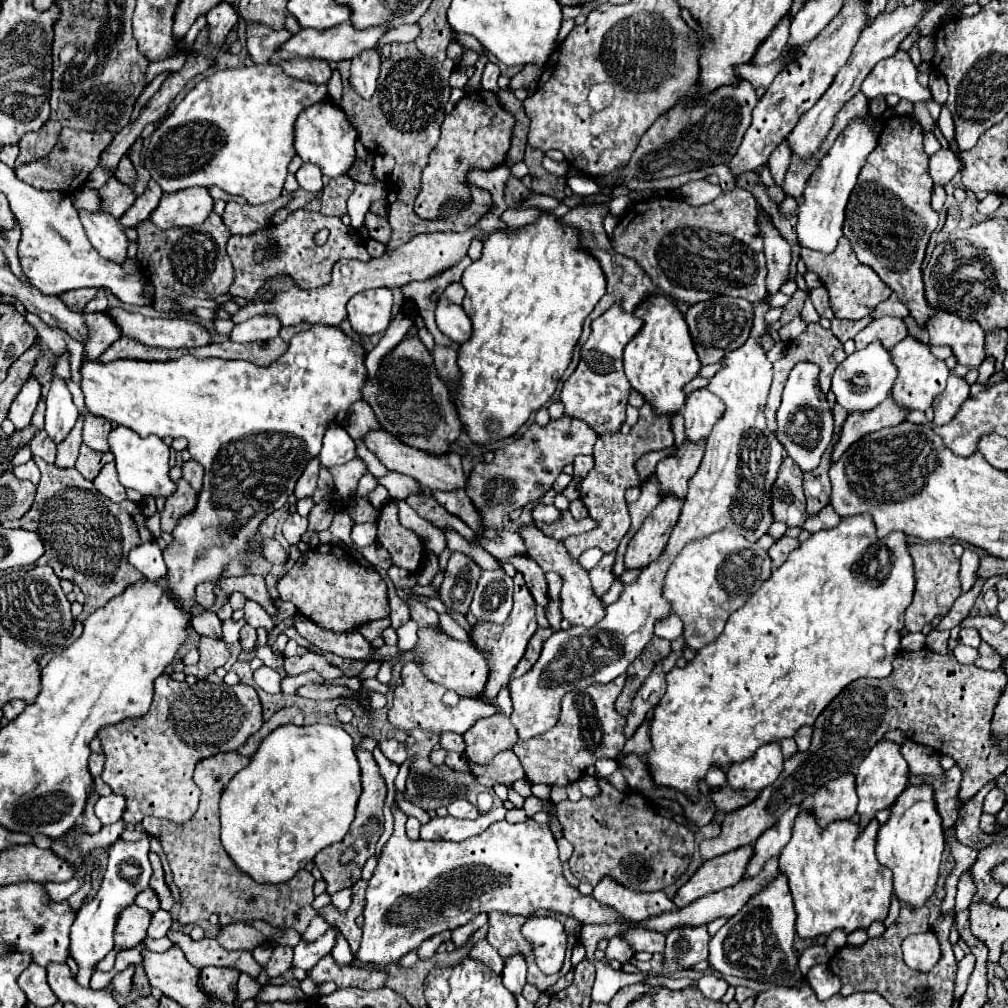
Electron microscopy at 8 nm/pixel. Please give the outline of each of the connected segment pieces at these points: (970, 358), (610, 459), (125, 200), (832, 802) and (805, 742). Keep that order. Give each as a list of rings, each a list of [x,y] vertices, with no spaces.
[[[937,309],[927,319],[927,331],[933,345],[949,345],[961,365],[977,369],[985,359],[985,331],[973,319],[961,319],[957,313]]]
[[[645,403],[639,409],[637,425],[631,429],[629,435],[623,435],[621,431],[613,435],[599,435],[595,443],[595,467],[589,471],[589,475],[581,481],[581,501],[589,511],[589,517],[597,521],[597,527],[593,531],[587,531],[585,535],[575,535],[565,539],[565,547],[569,555],[579,557],[589,547],[599,547],[603,553],[615,551],[621,537],[629,529],[629,509],[625,503],[625,489],[641,485],[641,477],[635,469],[635,463],[651,449],[665,449],[673,445],[673,431],[671,431],[671,419],[669,415],[656,415],[649,403]]]
[[[113,175],[109,177],[109,181],[99,189],[101,197],[103,197],[103,205],[101,211],[111,213],[113,217],[121,217],[135,201],[135,191],[131,185],[121,183],[119,179],[115,179]]]
[[[841,775],[841,779],[833,779],[833,783],[827,783],[825,787],[821,787],[821,791],[817,791],[817,795],[813,795],[813,813],[817,817],[817,823],[821,827],[825,827],[831,821],[837,819],[851,819],[857,813],[857,793],[855,793],[855,775]]]
[[[801,727],[795,735],[798,751],[804,752],[811,743],[811,727]]]

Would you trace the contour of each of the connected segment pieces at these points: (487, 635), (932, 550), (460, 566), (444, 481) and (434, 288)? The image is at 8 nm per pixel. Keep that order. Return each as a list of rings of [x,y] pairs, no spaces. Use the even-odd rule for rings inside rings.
[[[517,573],[513,577],[515,581],[515,591],[513,591],[513,609],[509,619],[495,627],[495,625],[473,625],[471,631],[471,639],[475,643],[475,647],[483,653],[489,653],[487,663],[489,663],[489,681],[485,687],[485,699],[495,699],[499,689],[505,687],[509,683],[509,675],[515,669],[515,665],[519,663],[519,659],[525,653],[525,647],[529,643],[529,639],[533,637],[533,633],[537,631],[537,617],[535,617],[535,603],[533,603],[533,595],[529,595],[529,587],[525,587],[525,579],[521,579],[521,573]]]
[[[919,541],[909,545],[909,553],[915,561],[915,597],[913,603],[905,611],[905,627],[909,631],[921,631],[927,623],[931,623],[935,617],[943,617],[949,613],[949,607],[955,603],[955,599],[961,595],[961,583],[959,583],[959,559],[953,555],[949,543],[931,543],[931,541]]]
[[[453,551],[445,571],[445,581],[439,591],[441,601],[459,613],[467,613],[479,577],[481,567],[475,561],[471,561],[471,557],[467,557],[465,553]]]
[[[379,429],[379,431],[371,431],[365,437],[365,445],[377,455],[377,459],[389,469],[389,471],[397,471],[403,475],[409,475],[413,479],[417,479],[423,487],[429,489],[441,489],[441,491],[451,491],[451,489],[463,489],[467,477],[463,475],[461,469],[461,455],[449,451],[449,455],[445,455],[445,459],[433,459],[433,455],[425,455],[425,451],[417,451],[415,447],[405,447],[405,443],[401,443],[399,439],[393,439],[393,435],[389,435],[387,431]]]
[[[465,255],[465,259],[461,259],[461,263],[457,263],[457,267],[451,267],[449,271],[445,271],[447,275],[443,273],[441,279],[437,279],[437,281],[423,281],[423,283],[409,283],[409,285],[401,287],[401,293],[403,293],[405,297],[415,299],[415,303],[417,303],[417,307],[419,307],[419,311],[421,311],[421,317],[425,319],[425,325],[427,325],[427,329],[429,329],[429,332],[433,335],[435,343],[455,351],[458,351],[459,344],[450,340],[439,330],[439,327],[435,325],[435,315],[433,315],[435,305],[433,305],[433,303],[437,301],[437,297],[443,293],[443,289],[445,289],[449,283],[461,279],[463,271],[465,271],[471,263],[473,263],[471,257]]]

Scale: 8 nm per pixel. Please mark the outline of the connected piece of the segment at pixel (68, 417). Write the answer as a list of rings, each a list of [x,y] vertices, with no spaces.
[[[63,355],[55,365],[53,365],[53,381],[51,389],[45,397],[47,401],[47,413],[45,413],[45,431],[53,439],[53,443],[61,443],[65,435],[75,427],[79,419],[79,411],[71,399],[71,393],[67,385],[63,383],[69,379],[69,359]]]

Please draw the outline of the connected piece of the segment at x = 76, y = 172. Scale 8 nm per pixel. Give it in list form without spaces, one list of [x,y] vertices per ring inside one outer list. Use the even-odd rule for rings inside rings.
[[[63,127],[53,151],[45,159],[37,159],[37,163],[25,163],[25,165],[17,167],[15,173],[21,181],[29,183],[35,189],[73,193],[73,191],[79,191],[83,187],[85,179],[99,165],[101,153],[105,151],[105,147],[111,141],[113,141],[113,133],[109,133],[109,131],[87,133],[87,131],[75,131],[75,129]]]

